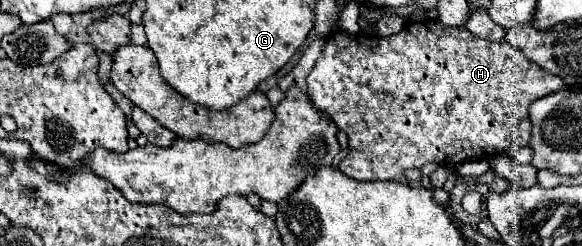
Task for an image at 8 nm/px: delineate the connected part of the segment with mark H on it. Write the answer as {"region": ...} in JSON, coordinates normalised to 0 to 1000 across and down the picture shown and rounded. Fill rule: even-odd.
{"region":[[[716,81],[716,89],[699,89],[686,138],[675,138],[665,154],[655,154],[648,138],[624,138],[624,130],[617,130],[617,138],[600,138],[589,122],[569,130],[569,146],[562,146],[562,163],[552,195],[552,236],[545,236],[538,285],[527,309],[527,350],[531,350],[527,382],[534,390],[534,407],[572,480],[572,496],[579,504],[582,528],[589,528],[600,553],[600,626],[586,650],[582,691],[607,732],[682,732],[692,715],[692,691],[723,683],[727,667],[737,667],[737,659],[747,659],[758,675],[785,675],[785,667],[813,650],[813,642],[816,650],[847,642],[847,634],[875,618],[881,602],[905,593],[909,545],[912,545],[909,423],[940,390],[940,382],[964,366],[967,325],[960,309],[950,309],[940,285],[926,276],[919,252],[905,244],[899,228],[899,211],[878,195],[868,163],[851,179],[851,171],[837,171],[837,163],[823,163],[820,146],[809,146],[809,130],[802,130],[802,114],[771,114],[771,106],[758,98],[754,81]]]}

